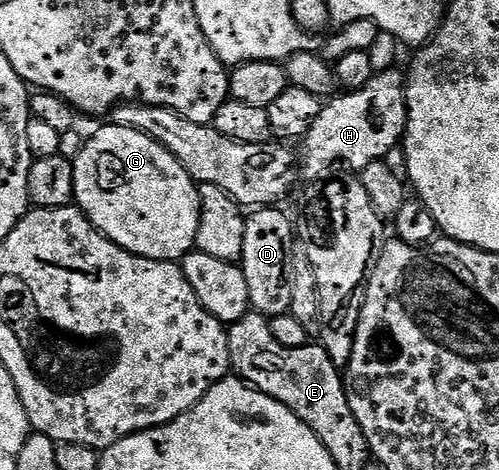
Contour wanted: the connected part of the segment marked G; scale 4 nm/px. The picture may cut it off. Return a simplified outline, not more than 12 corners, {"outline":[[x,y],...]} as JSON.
{"outline":[[106,123],[72,161],[76,208],[136,257],[194,252],[198,182]]}

